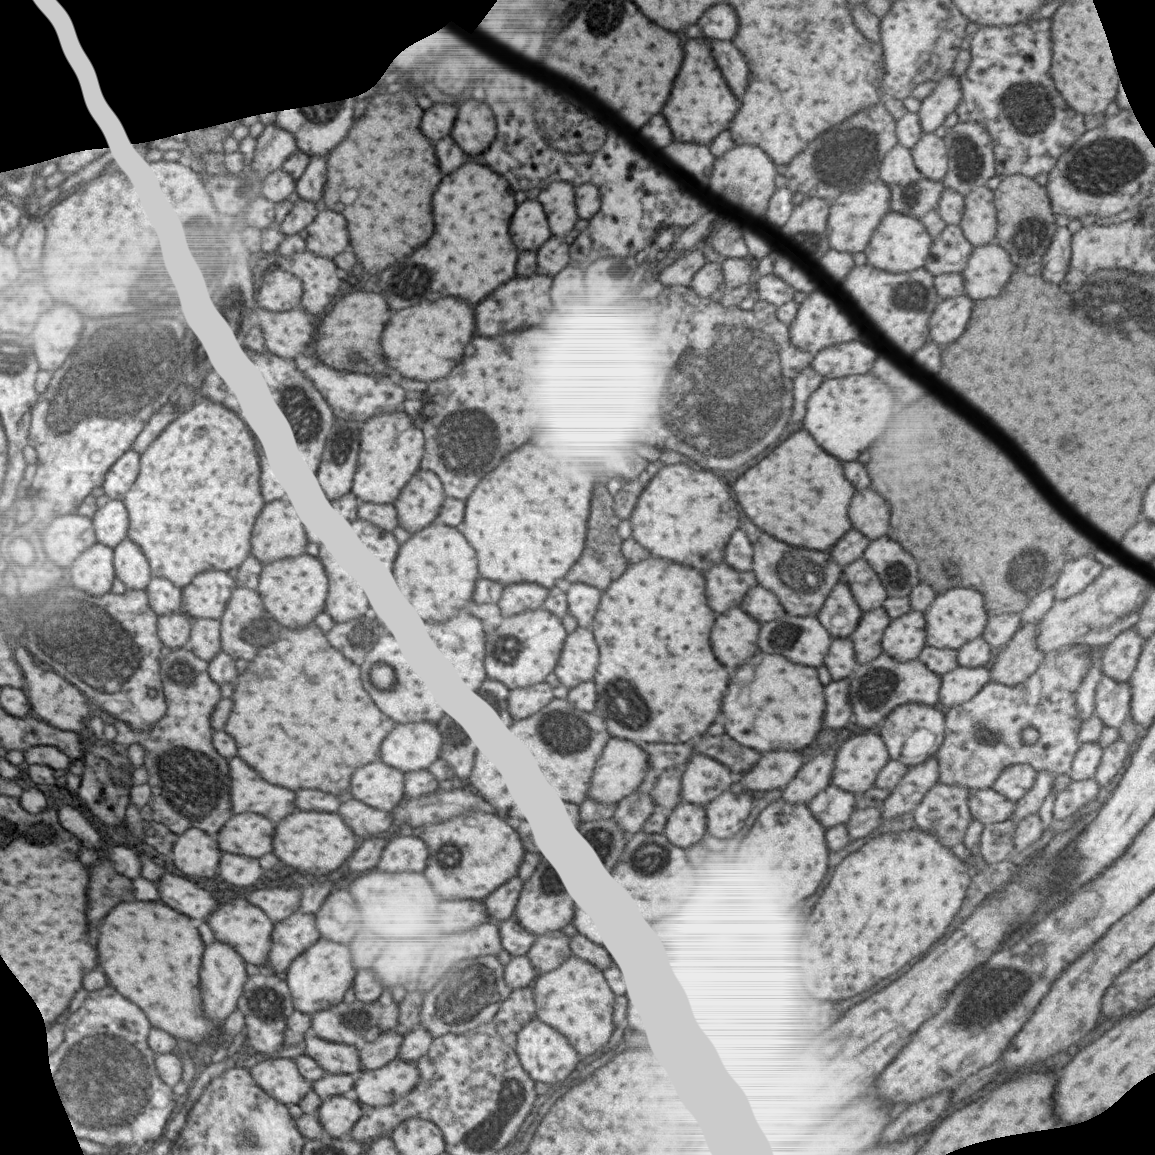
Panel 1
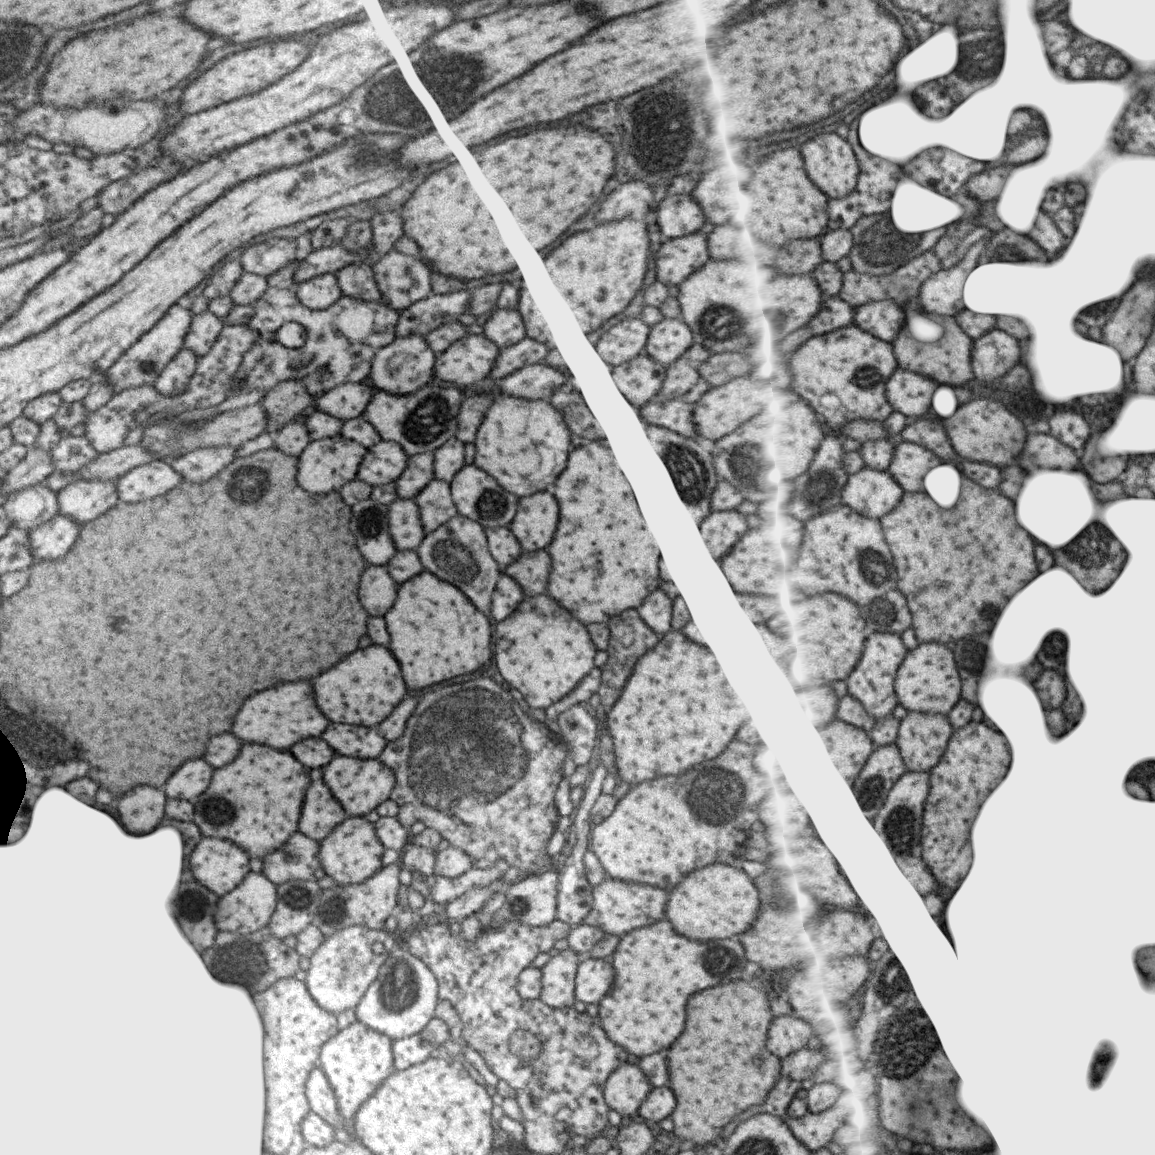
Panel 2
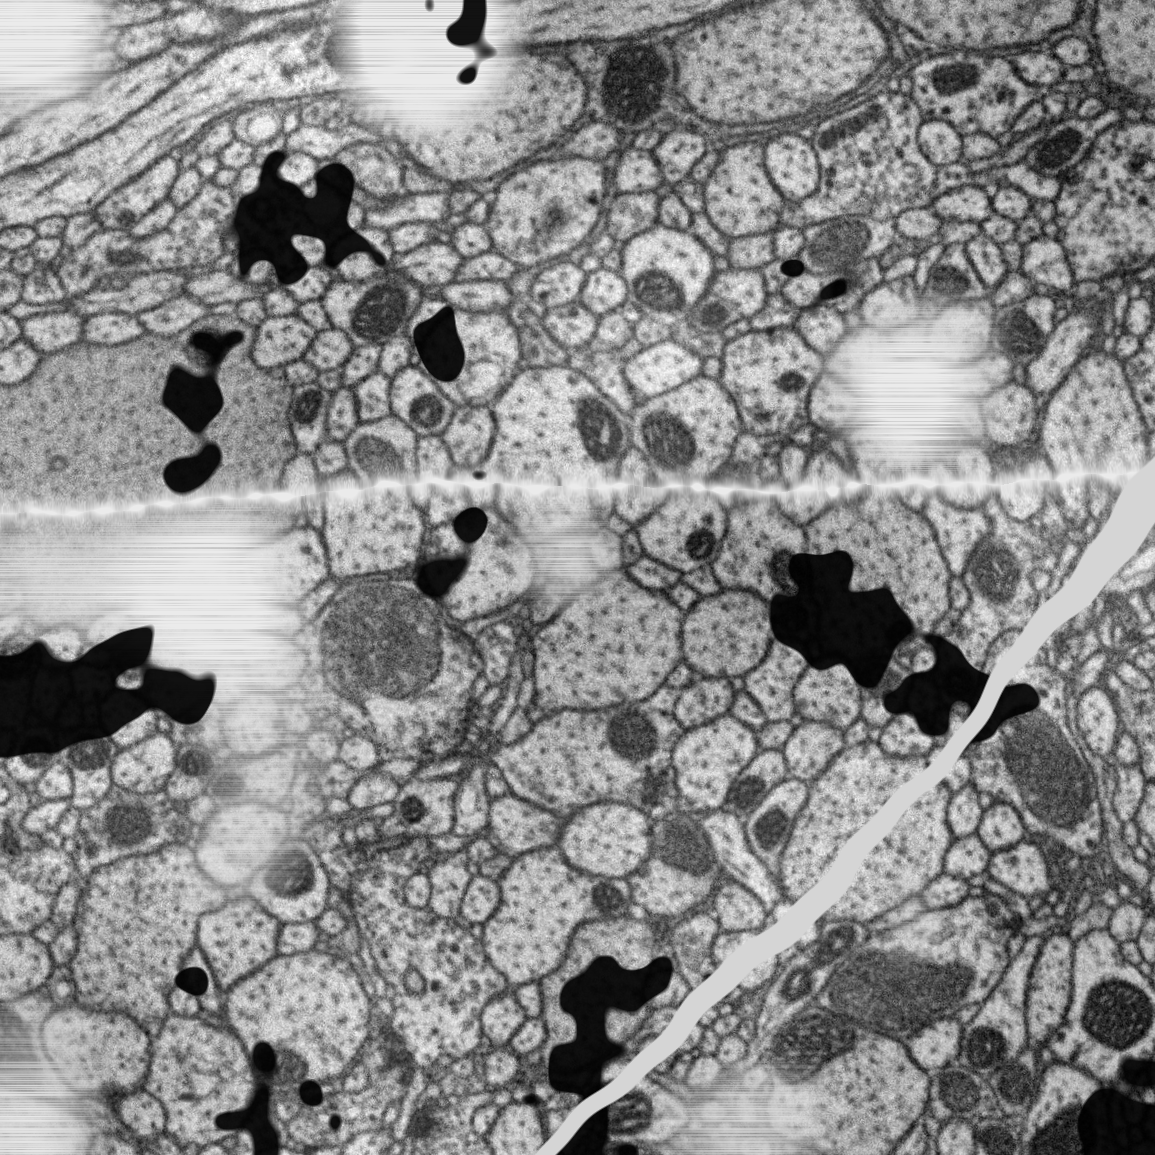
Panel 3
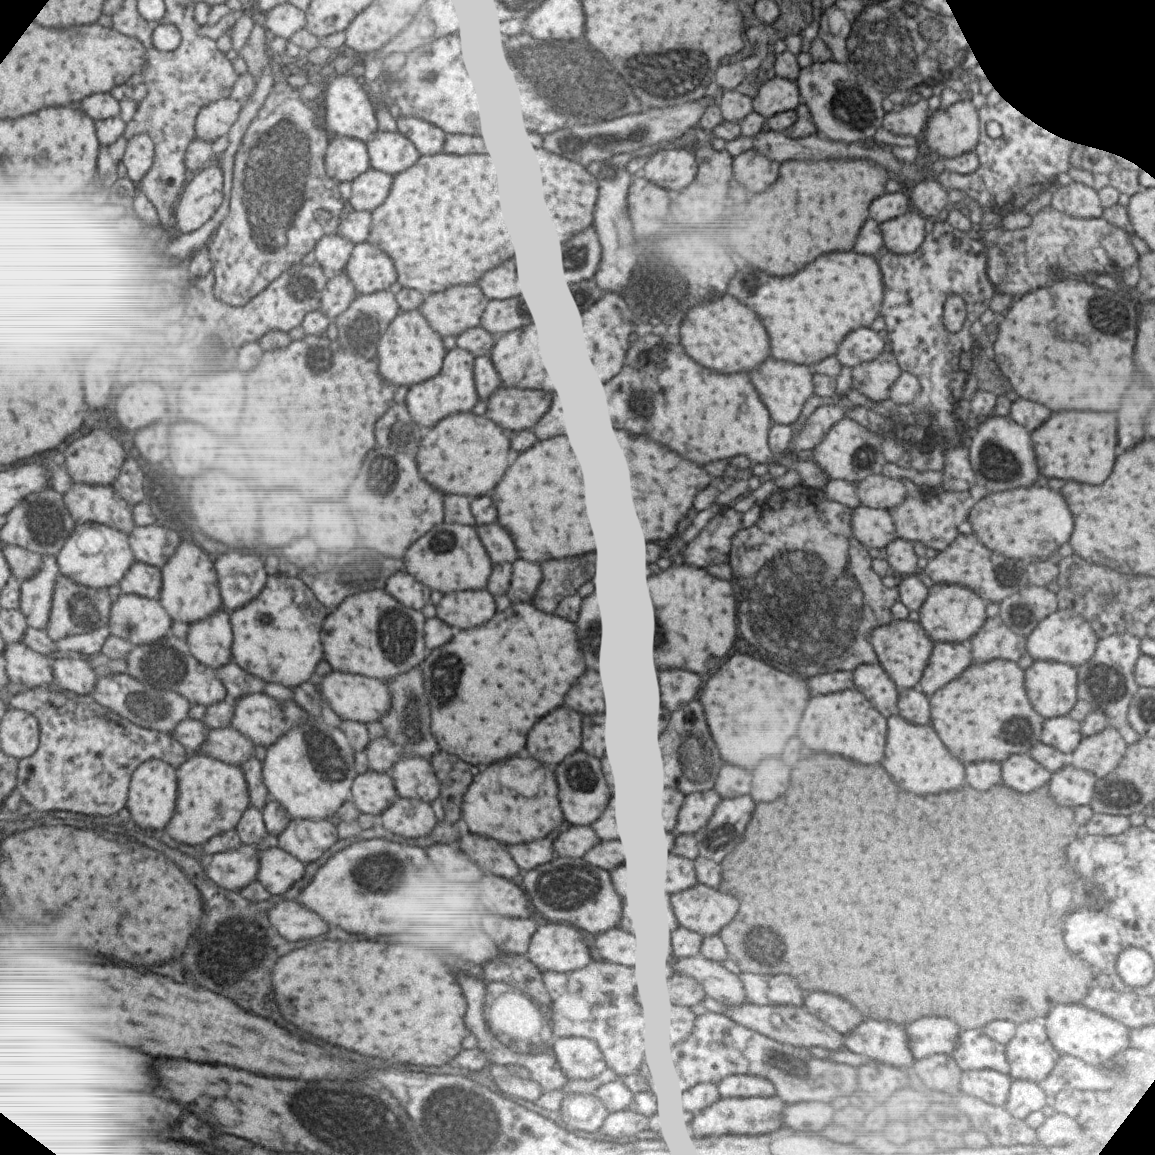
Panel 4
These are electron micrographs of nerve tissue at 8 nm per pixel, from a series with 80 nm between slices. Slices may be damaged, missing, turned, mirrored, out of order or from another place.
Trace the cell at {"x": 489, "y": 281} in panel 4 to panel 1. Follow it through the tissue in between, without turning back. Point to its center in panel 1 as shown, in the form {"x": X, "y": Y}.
{"x": 306, "y": 419}

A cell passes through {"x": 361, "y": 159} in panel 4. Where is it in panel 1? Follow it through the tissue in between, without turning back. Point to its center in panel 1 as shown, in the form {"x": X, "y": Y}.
{"x": 94, "y": 572}

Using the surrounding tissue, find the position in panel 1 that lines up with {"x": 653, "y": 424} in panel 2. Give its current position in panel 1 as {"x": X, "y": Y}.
{"x": 672, "y": 743}

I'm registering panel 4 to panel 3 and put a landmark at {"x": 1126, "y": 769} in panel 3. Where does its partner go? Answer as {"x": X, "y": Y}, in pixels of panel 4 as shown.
{"x": 202, "y": 143}

